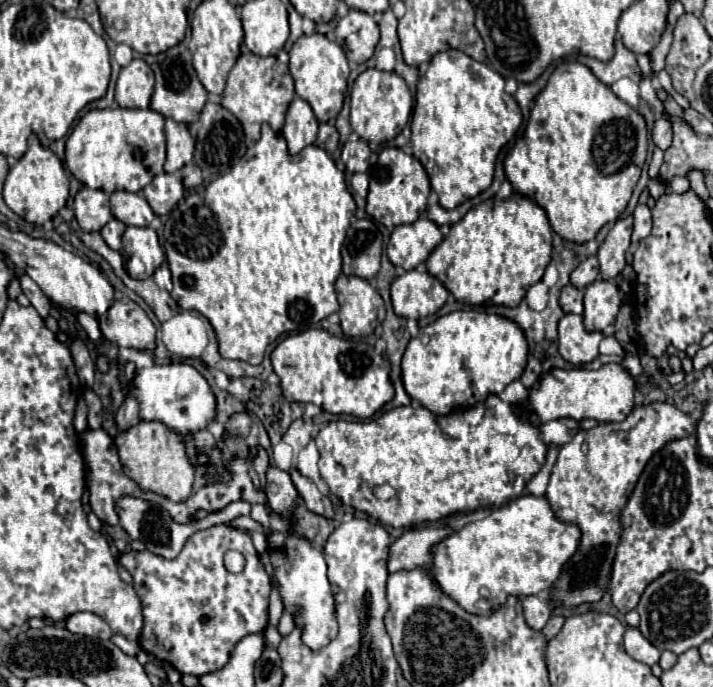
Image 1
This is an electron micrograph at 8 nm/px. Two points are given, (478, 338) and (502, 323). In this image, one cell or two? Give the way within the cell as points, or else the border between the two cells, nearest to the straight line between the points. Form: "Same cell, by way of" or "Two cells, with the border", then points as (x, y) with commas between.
Same cell, by way of (479, 330)

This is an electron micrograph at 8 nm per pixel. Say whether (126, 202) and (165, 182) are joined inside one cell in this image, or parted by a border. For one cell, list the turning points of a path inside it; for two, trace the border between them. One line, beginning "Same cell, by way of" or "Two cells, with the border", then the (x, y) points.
Two cells, with the border (141, 193), (146, 198), (146, 201), (148, 201), (148, 203), (150, 204), (150, 207), (152, 208), (152, 211), (155, 213), (155, 216), (157, 218)

